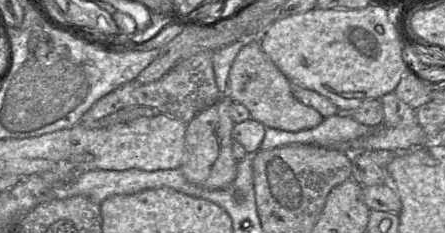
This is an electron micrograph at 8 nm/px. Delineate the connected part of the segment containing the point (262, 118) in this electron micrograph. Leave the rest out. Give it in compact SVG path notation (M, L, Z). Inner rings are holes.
M259 38L250 41L237 54L223 95L233 102L243 104L249 110L252 119L273 129L297 132L315 128L324 120L317 110L302 104L293 96L290 80L262 50Z

